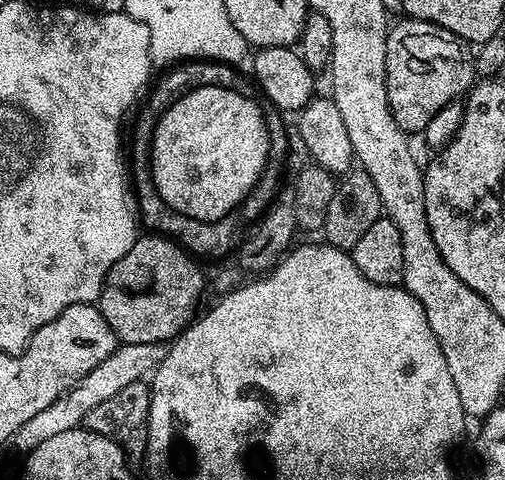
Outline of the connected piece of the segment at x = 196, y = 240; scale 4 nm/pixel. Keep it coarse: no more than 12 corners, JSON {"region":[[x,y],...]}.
{"region":[[132,171],[141,226],[199,260],[222,259],[248,230],[242,213],[201,223],[159,197]]}

